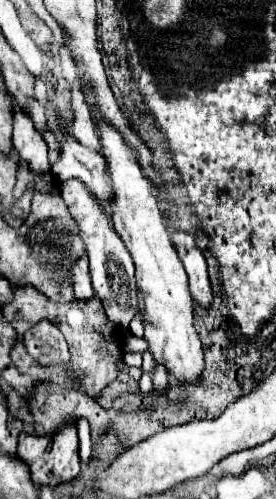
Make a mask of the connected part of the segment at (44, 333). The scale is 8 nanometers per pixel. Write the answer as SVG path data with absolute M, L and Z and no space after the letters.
M39 320L23 337L23 344L30 356L42 366L68 364L70 352L62 332L50 320Z

